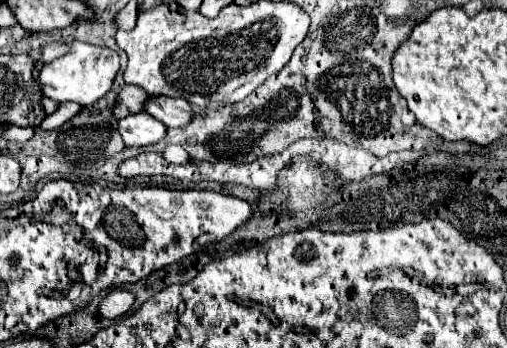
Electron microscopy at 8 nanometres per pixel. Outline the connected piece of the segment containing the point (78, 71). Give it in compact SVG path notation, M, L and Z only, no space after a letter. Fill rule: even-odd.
M50 42L42 46L40 58L34 64L34 78L38 80L42 94L58 102L78 102L80 106L92 106L112 86L120 68L120 58L110 48L100 48L86 42Z

